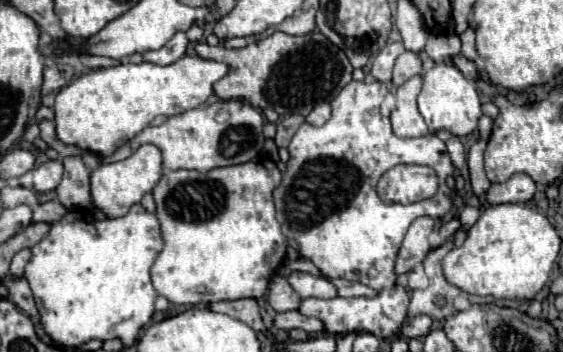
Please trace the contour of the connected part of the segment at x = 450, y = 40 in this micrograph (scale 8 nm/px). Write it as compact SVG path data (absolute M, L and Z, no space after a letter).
M430 34L426 42L426 54L434 62L444 62L460 54L460 38L456 34Z

